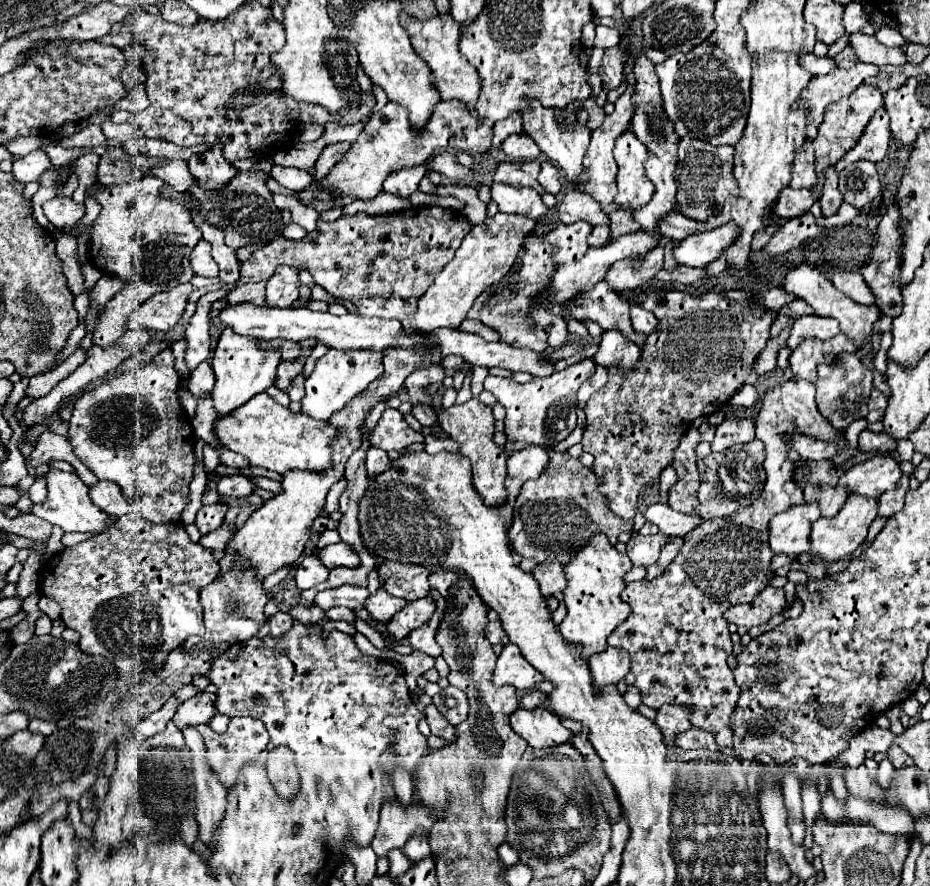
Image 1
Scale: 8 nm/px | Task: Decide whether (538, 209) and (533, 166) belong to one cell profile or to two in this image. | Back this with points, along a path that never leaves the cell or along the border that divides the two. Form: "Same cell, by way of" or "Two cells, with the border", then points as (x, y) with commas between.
Two cells, with the border (494, 182), (507, 183), (511, 186), (532, 187), (532, 189), (534, 189), (534, 191), (537, 191), (541, 196)

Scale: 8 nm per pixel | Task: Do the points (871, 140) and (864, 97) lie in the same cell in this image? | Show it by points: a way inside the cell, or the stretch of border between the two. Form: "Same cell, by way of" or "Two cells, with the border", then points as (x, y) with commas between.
Two cells, with the border (833, 166), (852, 147), (855, 147), (855, 144), (863, 135), (864, 129), (876, 114), (876, 111), (883, 108)

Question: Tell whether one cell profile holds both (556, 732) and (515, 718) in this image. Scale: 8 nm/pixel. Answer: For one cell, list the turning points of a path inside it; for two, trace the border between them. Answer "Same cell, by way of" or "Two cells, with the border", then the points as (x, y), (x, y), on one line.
Same cell, by way of (533, 733)

